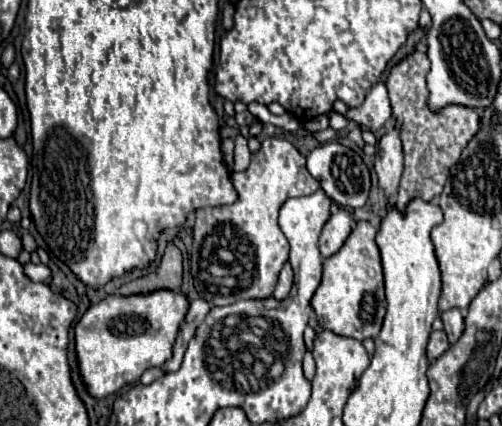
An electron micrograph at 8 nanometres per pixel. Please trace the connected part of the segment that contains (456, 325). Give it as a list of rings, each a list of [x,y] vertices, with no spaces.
[[[452,308],[452,310],[442,314],[442,320],[444,320],[444,332],[448,334],[450,344],[456,344],[458,338],[462,336],[462,332],[464,332],[464,316],[462,316],[462,312]]]

